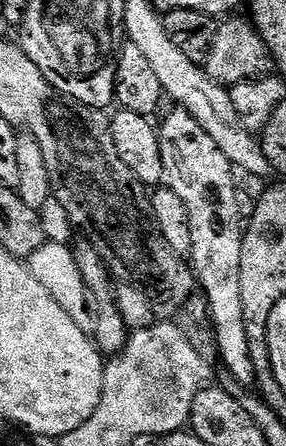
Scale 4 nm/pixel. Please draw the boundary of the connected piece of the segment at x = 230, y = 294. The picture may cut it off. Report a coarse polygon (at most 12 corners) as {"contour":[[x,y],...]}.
{"contour":[[187,111],[160,123],[164,185],[224,369],[257,381],[233,163]]}

